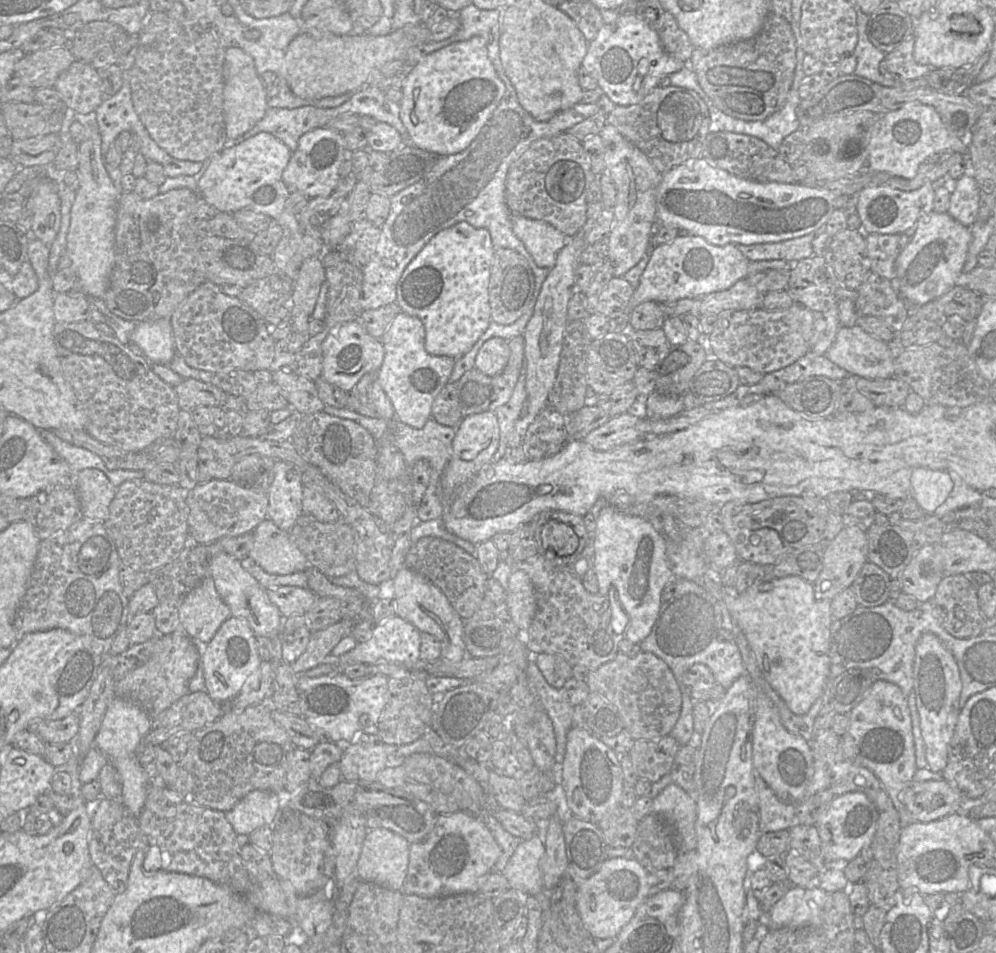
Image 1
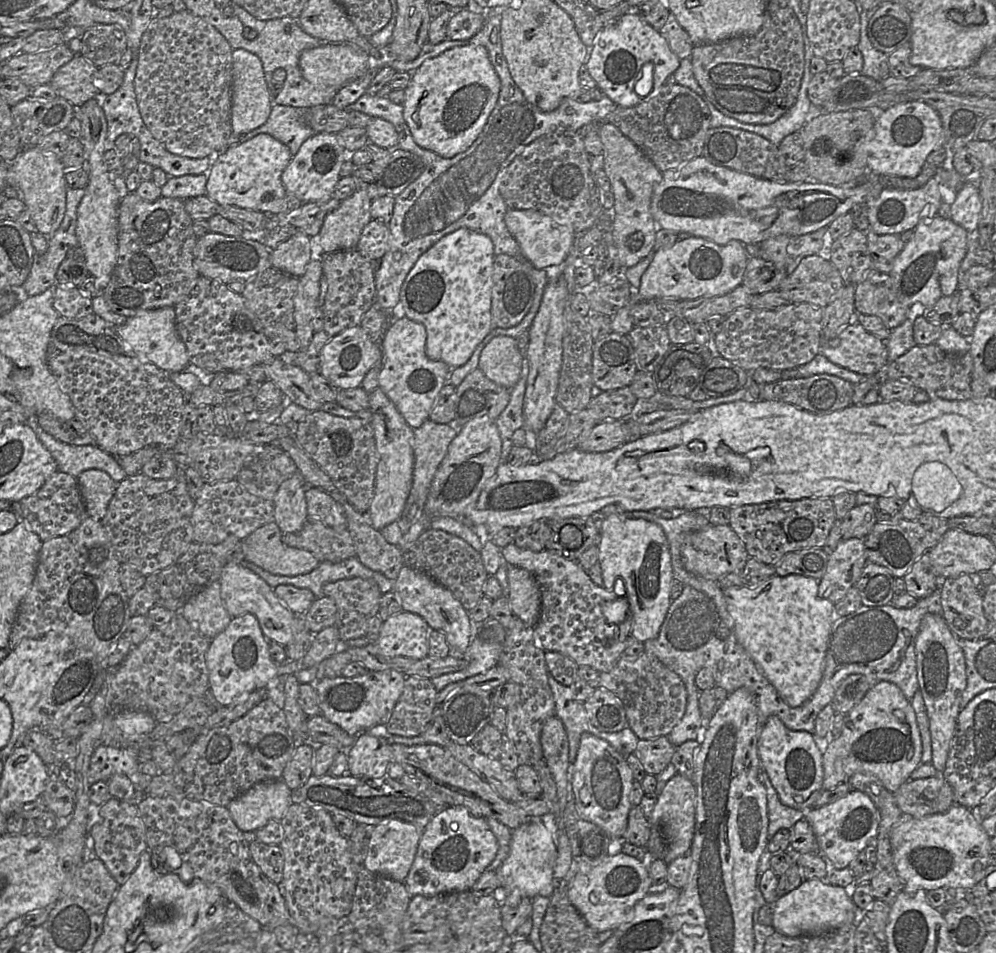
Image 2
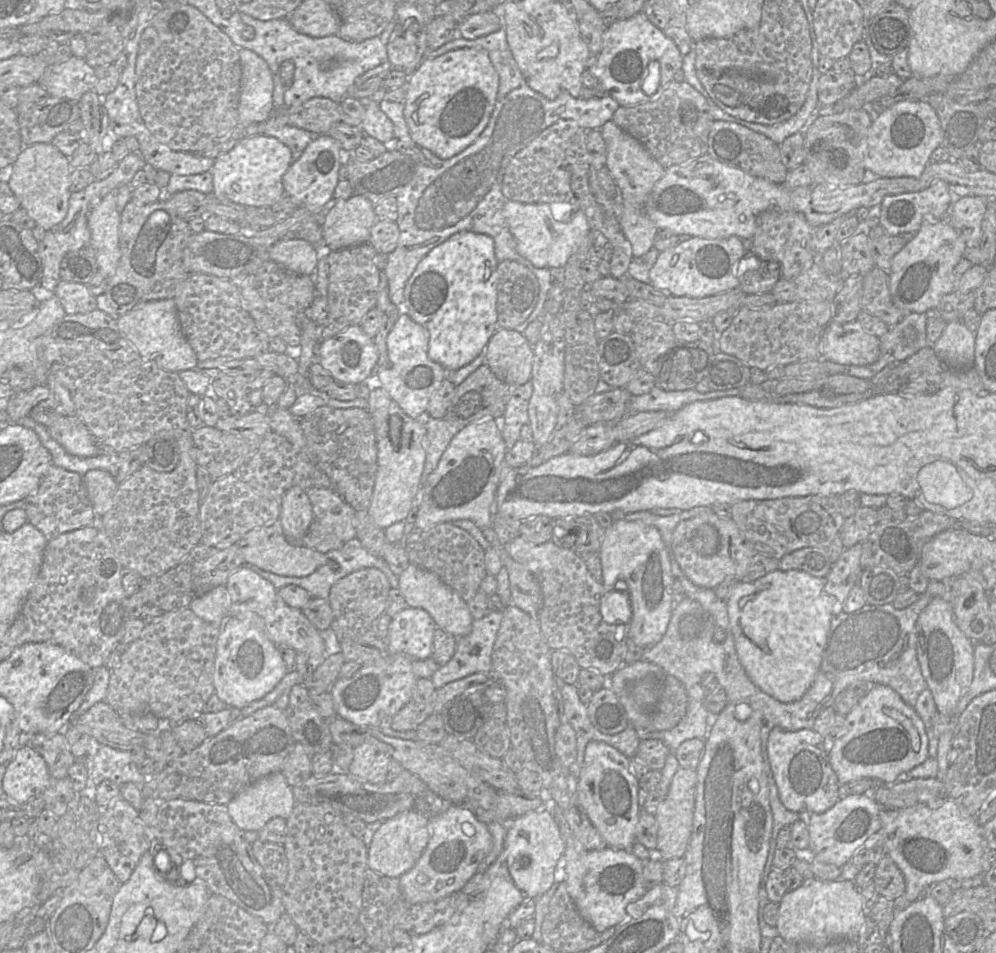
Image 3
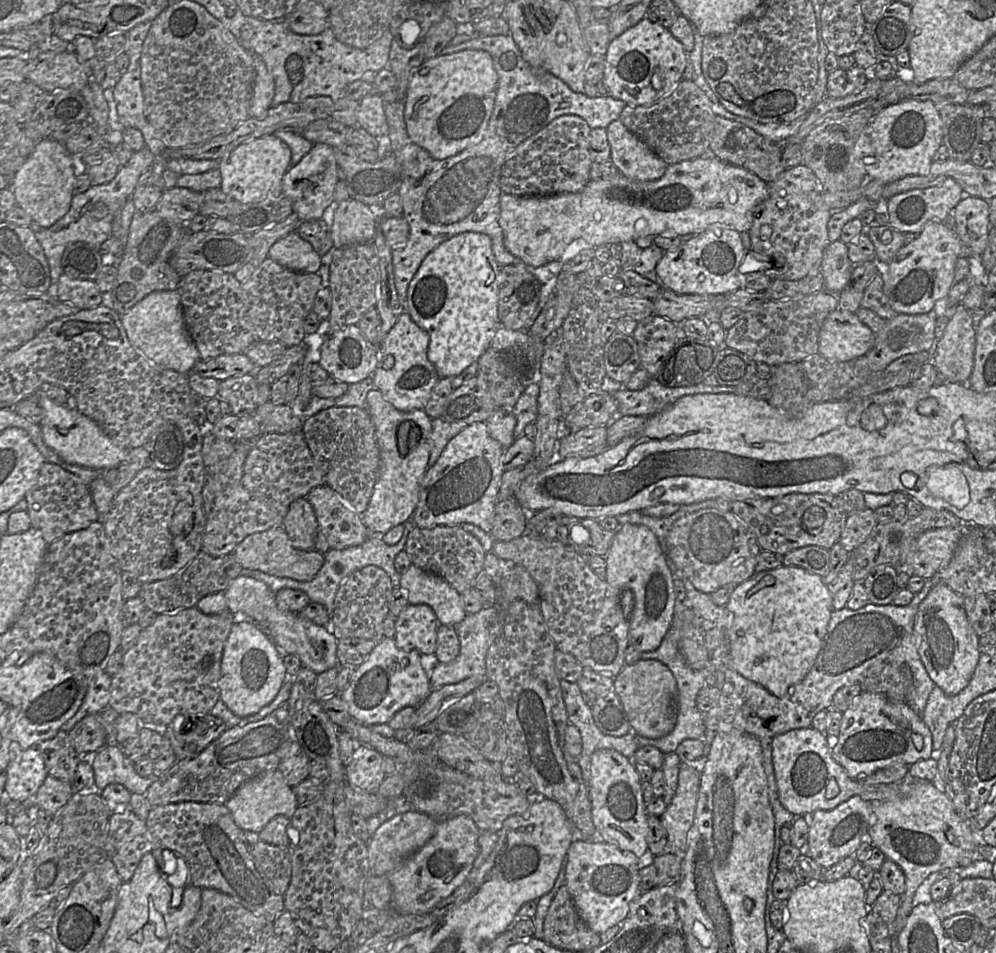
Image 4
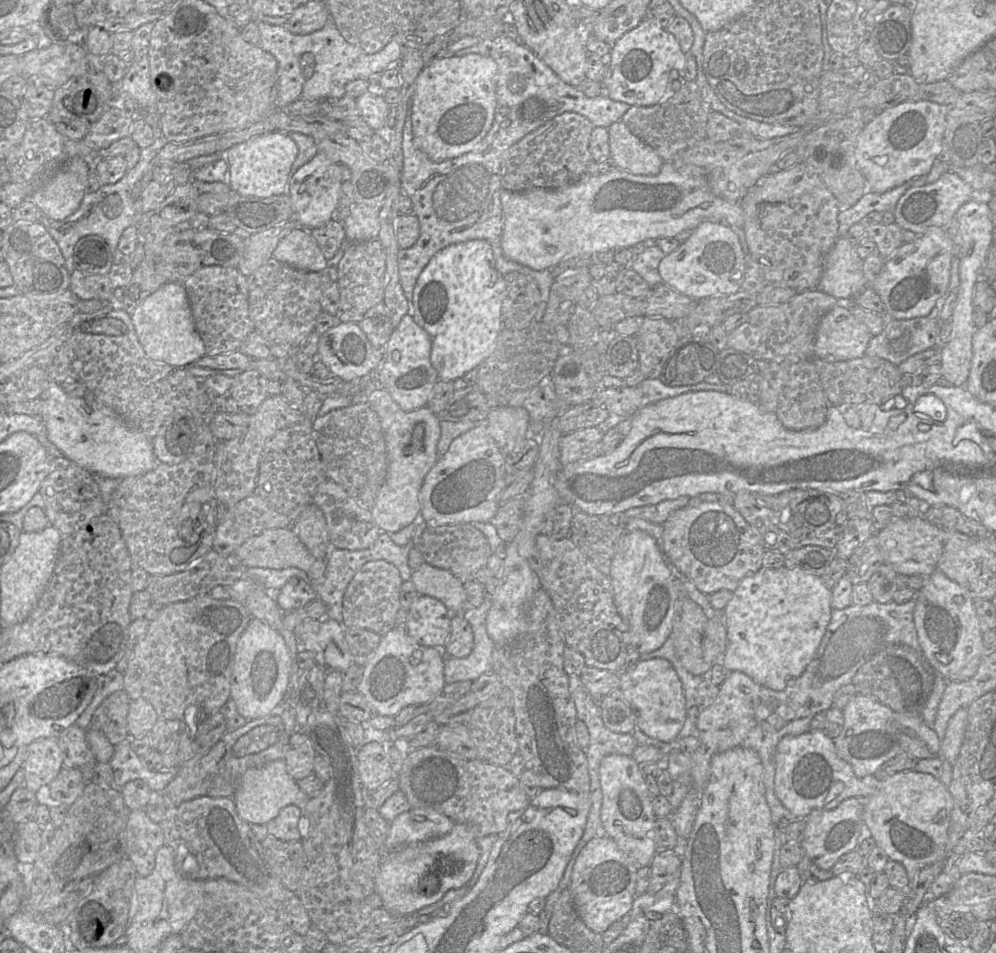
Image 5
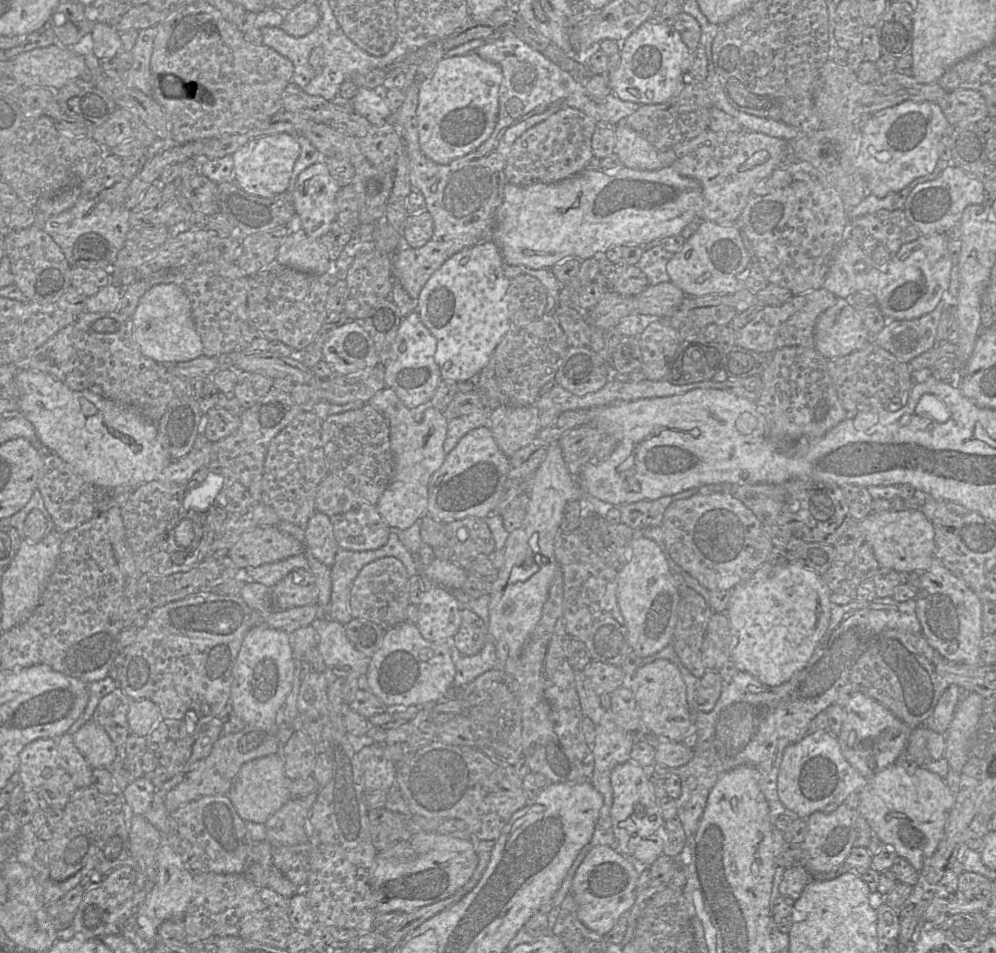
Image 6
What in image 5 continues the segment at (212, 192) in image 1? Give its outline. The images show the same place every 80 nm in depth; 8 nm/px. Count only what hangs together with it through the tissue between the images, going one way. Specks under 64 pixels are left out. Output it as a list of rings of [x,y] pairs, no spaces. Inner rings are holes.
[[[287,133],[263,134],[235,145],[221,154],[229,165],[228,186],[231,191],[244,197],[258,198],[269,198],[288,193],[291,168],[298,155],[298,147]],[[298,227],[286,235],[279,242],[272,258],[305,272],[322,272],[328,265],[310,230],[304,227]]]

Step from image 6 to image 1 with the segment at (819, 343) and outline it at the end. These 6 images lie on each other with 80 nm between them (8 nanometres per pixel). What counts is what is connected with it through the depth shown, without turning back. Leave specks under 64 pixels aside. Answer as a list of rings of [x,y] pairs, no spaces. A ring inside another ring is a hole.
[[[856,324],[852,327],[840,327],[825,356],[849,375],[880,380],[894,377],[894,359],[897,351],[895,343],[888,344],[868,334]]]

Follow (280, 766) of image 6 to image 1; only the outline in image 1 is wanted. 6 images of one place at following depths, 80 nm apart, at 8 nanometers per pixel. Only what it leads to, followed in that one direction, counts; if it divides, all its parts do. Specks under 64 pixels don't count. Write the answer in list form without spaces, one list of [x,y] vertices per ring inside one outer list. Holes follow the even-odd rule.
[[[253,790],[225,813],[236,834],[250,835],[263,825],[273,825],[283,803],[280,793]]]

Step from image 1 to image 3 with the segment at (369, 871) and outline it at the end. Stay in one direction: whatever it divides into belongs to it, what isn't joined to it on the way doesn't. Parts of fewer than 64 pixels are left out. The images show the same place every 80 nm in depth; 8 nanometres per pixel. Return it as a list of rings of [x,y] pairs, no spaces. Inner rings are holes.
[[[409,810],[386,820],[375,832],[368,847],[368,868],[384,876],[398,878],[420,858],[430,838],[430,818]]]

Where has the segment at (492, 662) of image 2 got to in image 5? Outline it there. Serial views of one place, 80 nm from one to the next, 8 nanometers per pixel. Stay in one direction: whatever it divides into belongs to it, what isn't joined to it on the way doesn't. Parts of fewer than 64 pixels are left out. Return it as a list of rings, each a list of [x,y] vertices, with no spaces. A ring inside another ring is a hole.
[[[484,599],[478,607],[465,608],[462,616],[470,623],[474,634],[474,647],[464,658],[444,654],[444,680],[446,684],[475,681],[485,673],[492,672],[493,651],[496,647],[489,637],[486,618],[492,600]]]

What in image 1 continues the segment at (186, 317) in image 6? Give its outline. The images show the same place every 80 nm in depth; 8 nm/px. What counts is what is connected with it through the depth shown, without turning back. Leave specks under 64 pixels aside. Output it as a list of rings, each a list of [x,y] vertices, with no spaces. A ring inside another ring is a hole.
[[[168,318],[138,322],[130,340],[151,364],[169,365],[177,353],[171,319]]]

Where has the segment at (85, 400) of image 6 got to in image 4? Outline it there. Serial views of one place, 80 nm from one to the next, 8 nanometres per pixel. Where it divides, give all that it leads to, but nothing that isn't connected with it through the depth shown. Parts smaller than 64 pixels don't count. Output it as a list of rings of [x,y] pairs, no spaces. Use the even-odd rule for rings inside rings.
[[[47,397],[39,398],[38,405],[42,410],[39,425],[44,442],[66,463],[91,469],[110,469],[118,468],[125,460],[128,450],[114,442],[93,420],[76,408],[58,405]]]

